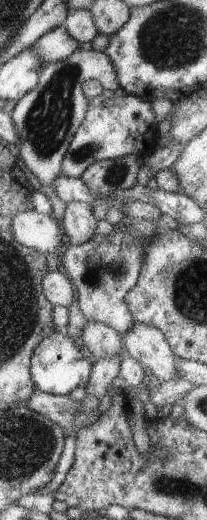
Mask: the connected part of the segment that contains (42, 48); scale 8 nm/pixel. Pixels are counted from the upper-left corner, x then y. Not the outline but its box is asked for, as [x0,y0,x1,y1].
[31,26,79,65]

